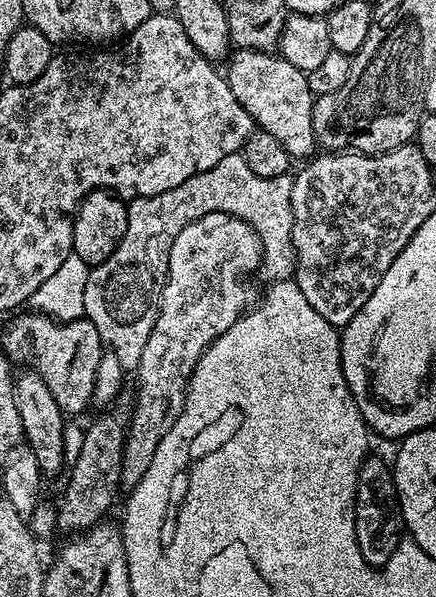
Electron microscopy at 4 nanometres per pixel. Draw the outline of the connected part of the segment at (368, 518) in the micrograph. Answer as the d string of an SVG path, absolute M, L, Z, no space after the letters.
M367 458L359 466L354 499L354 525L356 542L360 546L360 554L364 554L364 562L368 562L373 568L383 568L388 558L392 558L398 543L404 539L398 491L394 485L391 465L387 461L385 464L382 460Z

